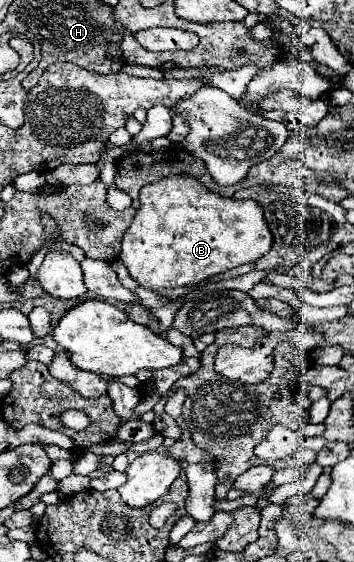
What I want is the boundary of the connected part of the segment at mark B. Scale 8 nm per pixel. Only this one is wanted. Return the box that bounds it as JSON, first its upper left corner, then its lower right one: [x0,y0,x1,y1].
[119,177,273,291]

